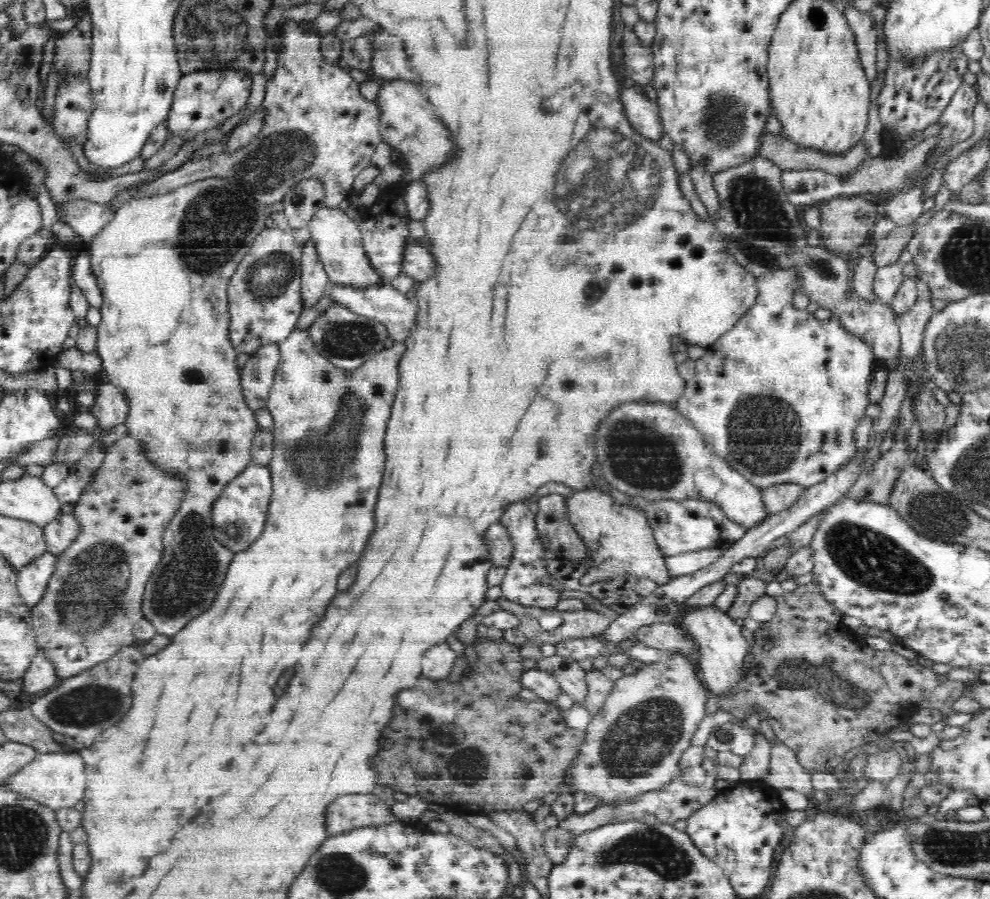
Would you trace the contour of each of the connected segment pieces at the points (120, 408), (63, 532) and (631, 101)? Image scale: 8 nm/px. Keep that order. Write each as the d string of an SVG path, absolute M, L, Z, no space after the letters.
M102 381L98 386L98 395L95 403L88 409L92 416L96 418L98 428L104 430L114 430L116 426L125 424L128 414L126 401L122 398L122 393L114 390L110 383Z
M60 513L50 520L50 523L41 526L46 551L58 556L79 532L79 526L75 523L72 514Z
M634 87L622 91L622 100L625 101L624 110L627 120L638 134L657 145L660 140L666 138L656 102L645 94L638 93L638 89Z

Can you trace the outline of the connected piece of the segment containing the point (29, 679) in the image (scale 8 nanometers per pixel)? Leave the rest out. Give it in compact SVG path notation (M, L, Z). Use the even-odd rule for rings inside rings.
M37 655L29 670L22 676L21 689L28 696L38 698L55 689L60 682L54 676L51 665Z

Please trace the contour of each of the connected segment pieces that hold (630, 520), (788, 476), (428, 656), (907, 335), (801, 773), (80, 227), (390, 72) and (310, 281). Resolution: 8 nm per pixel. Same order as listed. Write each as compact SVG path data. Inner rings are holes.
M596 487L576 491L568 500L568 508L570 524L586 546L584 560L587 560L587 568L582 574L581 584L594 586L610 583L614 579L636 579L639 583L662 587L671 582L665 559L658 551L652 528L644 513L616 502L606 490L600 491Z
M797 265L776 268L758 276L756 286L758 296L754 306L747 310L734 328L722 335L714 344L705 347L704 356L695 362L695 375L690 380L685 381L684 394L676 406L678 414L682 415L682 418L690 420L694 425L705 446L714 455L722 459L726 466L738 472L746 482L750 483L750 486L758 488L760 492L790 483L801 484L809 489L826 482L828 478L836 475L848 463L853 462L855 456L859 454L854 445L854 430L860 426L866 407L871 403L869 392L874 378L874 370L878 365L872 349L860 337L846 329L846 325L842 325L842 321L837 317L832 316L831 319L822 321L815 318L814 314L796 308L792 303L792 298L795 294L801 292L802 287L805 287L805 279L801 275L801 268L797 268Z
M440 642L427 648L421 661L421 674L423 678L428 679L444 679L450 674L457 655L450 646L444 642Z
M920 280L916 302L906 312L897 316L901 352L904 352L905 356L917 358L922 344L922 332L936 312L932 307L934 299L935 296L930 286Z
M778 740L771 747L771 763L769 764L769 773L763 781L770 787L777 790L796 790L800 794L804 794L809 800L814 800L814 786L812 785L811 772L807 772L805 768L798 762L794 751L787 749Z
M86 199L62 200L54 202L56 214L64 224L68 224L83 240L96 236L113 214L101 205Z
M382 50L371 54L370 72L379 81L391 79L411 80L411 69L402 50Z
M310 240L302 251L300 301L304 308L314 308L326 296L328 276Z

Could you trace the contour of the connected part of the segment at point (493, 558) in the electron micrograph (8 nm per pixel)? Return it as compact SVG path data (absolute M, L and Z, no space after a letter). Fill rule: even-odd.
M497 521L483 533L481 541L487 551L487 566L490 568L504 568L507 573L517 559L518 544L514 541L513 534L510 534L505 525Z

